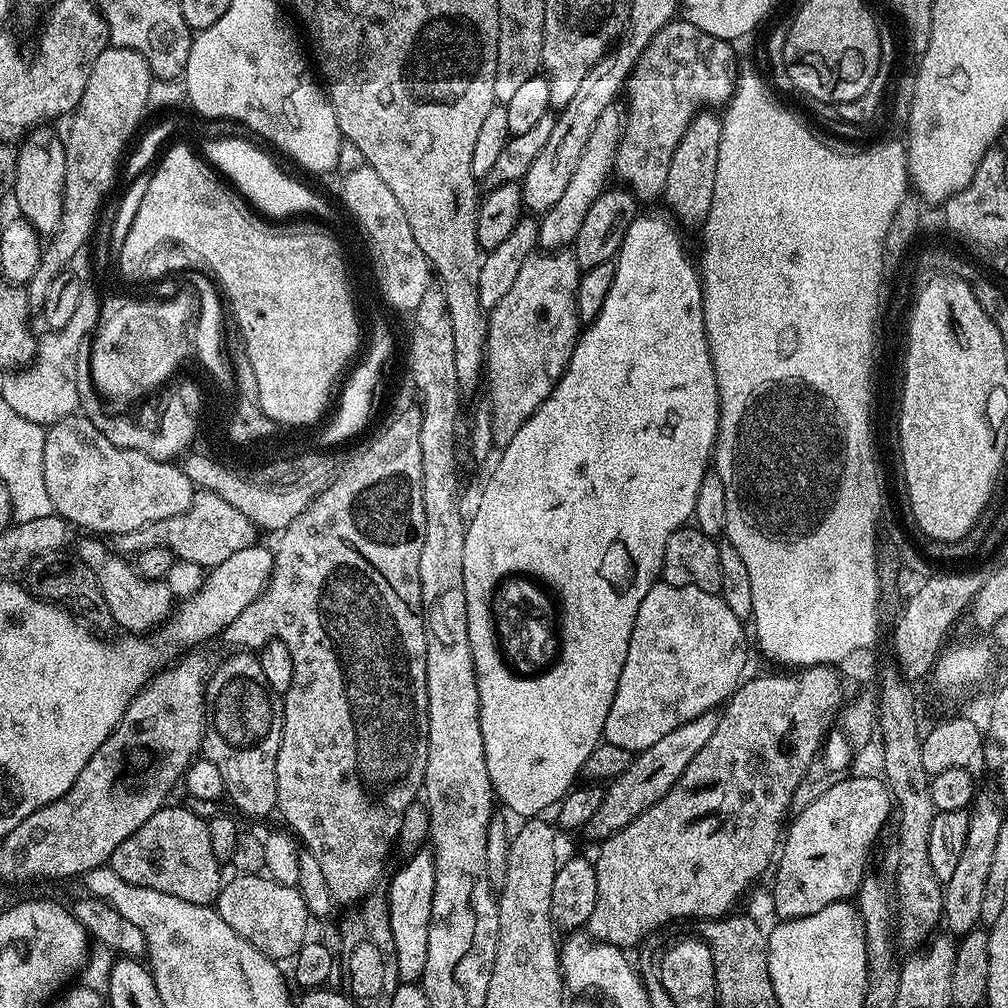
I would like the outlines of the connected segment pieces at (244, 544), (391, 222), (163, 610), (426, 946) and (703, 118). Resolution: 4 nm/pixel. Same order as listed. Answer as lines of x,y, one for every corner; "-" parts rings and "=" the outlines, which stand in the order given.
203,490
193,491
190,506
182,514
174,514
174,518
166,518
158,522
150,522
150,526
142,526
138,530
130,530
126,534
115,537
114,548
125,557
135,557
143,548
168,548
173,557
186,562
198,562
206,570
211,570
230,554
238,550
246,550
257,543
258,529
256,525
242,514
242,510
234,510
226,498
220,498
216,492
=
359,167
345,174
340,196
349,214
360,223
365,238
372,243
376,284
385,302
400,312
415,313
418,302
422,302
422,294
430,286
428,259
422,250
418,250
418,242
414,242
414,234
410,231
410,222
406,222
406,214
402,214
402,205
394,198
390,186
378,178
378,170
=
84,539
88,540
81,542
78,558
86,562
90,570
94,570
98,586
102,590
107,615
112,615
130,634
148,634
159,629
174,611
174,597
168,583
164,580
144,579
123,555
117,554
109,545
108,549
103,539
=
417,850
392,876
386,899
390,934
394,934
394,950
398,958
401,981
416,982
426,970
426,953
430,951
430,906
434,906
434,858
431,851
=
715,111
697,112
690,126
686,126
686,134
682,134
682,142
678,142
674,158
670,158
670,170
666,170
662,200
672,207
671,215
681,225
700,226
708,217
710,202
714,202
714,177
718,174
718,142
722,142
723,125
723,119

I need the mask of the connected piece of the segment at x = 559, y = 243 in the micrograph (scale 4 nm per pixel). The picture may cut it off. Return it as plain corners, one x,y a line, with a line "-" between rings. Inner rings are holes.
613,106
607,108
602,114
602,118
598,118
598,122
594,126
594,130
590,130
590,139
586,142
586,150
582,150
582,158
578,158
578,167
574,169
574,175
570,178
570,186
566,186
566,191
562,193
562,198
558,198
558,202
554,202
554,206
546,213
543,213
538,220
538,244
544,250
562,250
567,246
575,245
578,238
578,230
582,227
582,218
586,218
586,210
590,210
590,206
594,206
594,198
598,198
609,187
610,180
608,175
613,175
616,166
616,155
618,154
618,146
620,139
624,136
624,125
626,116
623,111
619,112
619,107

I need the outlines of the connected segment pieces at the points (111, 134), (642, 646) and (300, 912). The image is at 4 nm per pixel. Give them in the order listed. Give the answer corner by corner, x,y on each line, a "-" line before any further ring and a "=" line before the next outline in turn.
109,46
98,54
94,62
94,70
90,70
90,78
86,81
86,90
82,90
80,105
75,112
71,113
70,121
72,125
68,128
68,136
64,140
64,153
66,154
66,178
64,179
64,197
62,198
62,216
56,231
51,233
46,247
43,249
40,265
34,270
34,274
26,285
28,294
28,307
32,310
40,310
44,307
46,290
50,290
50,282
60,276
68,264
80,252
80,247
89,243
96,225
96,217
100,212
100,205
104,199
113,191
112,183
116,180
116,167
122,164
122,157
125,155
128,143
132,140
132,135
136,132
136,127
140,124
140,119
144,116
144,111
149,111
150,105
148,95
154,77
146,58
129,48
117,48
=
663,582
653,584
652,589
646,594
646,598
642,598
642,602
638,606
638,618
634,618
634,630
630,634
626,662
622,666
622,674
618,678
618,690
614,690
614,702
610,702
610,714
606,714
603,739
607,743
635,754
654,746
654,742
661,740
665,734
670,734
670,730
678,730
678,726
682,726
702,714
719,709
728,697
740,687
746,676
744,667
748,664
748,640
744,637
744,627
746,628
745,621
739,620
730,610
730,606
726,606
724,599
715,592
707,592
698,586
670,586
=
236,874
233,877
229,884
227,881
221,887
214,901
226,926
277,962
295,957
296,951
306,942
310,922
306,902
298,888
280,884
264,874

